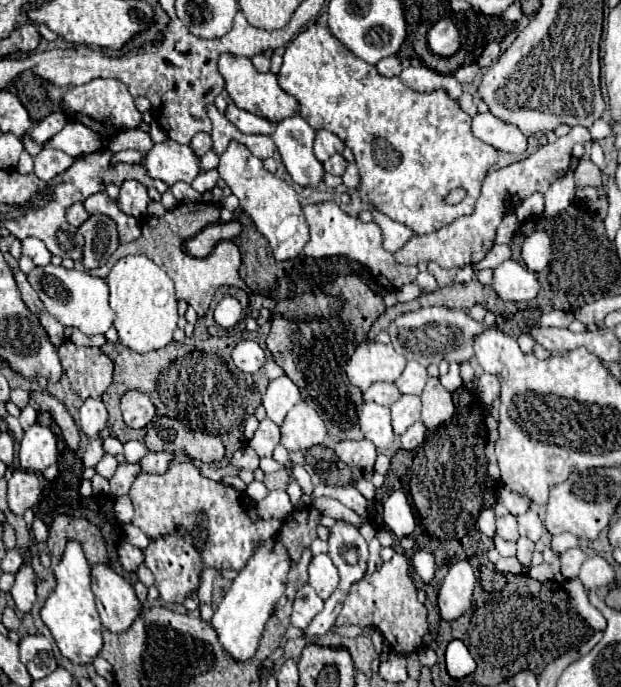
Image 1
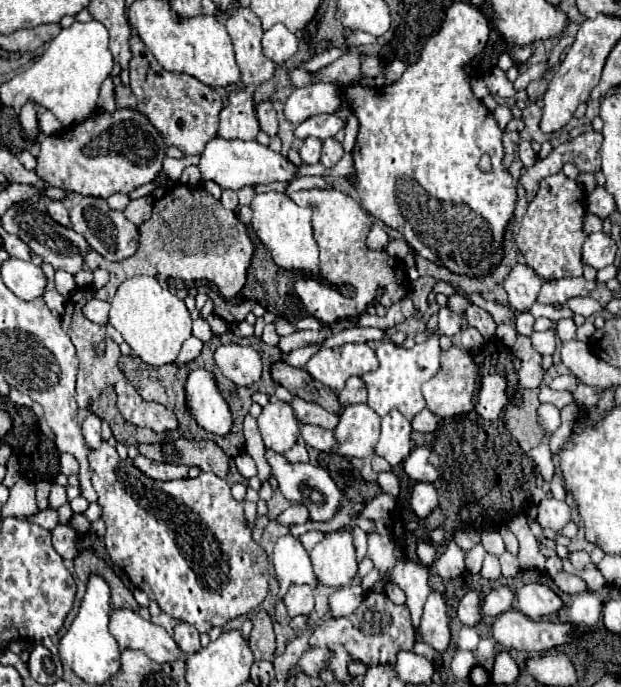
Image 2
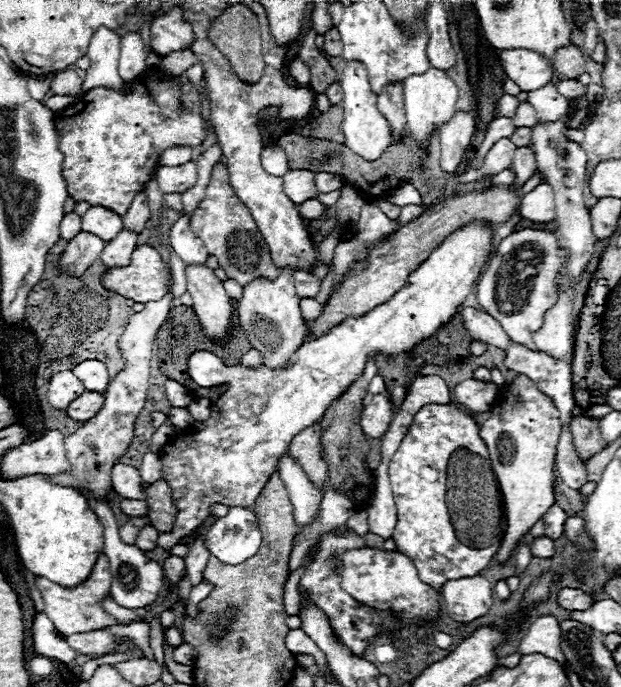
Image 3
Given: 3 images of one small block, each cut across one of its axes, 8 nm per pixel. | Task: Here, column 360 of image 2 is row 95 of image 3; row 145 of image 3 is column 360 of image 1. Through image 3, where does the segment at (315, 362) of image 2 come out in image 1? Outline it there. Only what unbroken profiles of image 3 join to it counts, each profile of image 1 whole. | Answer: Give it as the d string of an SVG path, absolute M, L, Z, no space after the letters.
M368 342L354 350L346 364L346 376L362 392L374 382L394 382L406 368L406 358L390 344Z

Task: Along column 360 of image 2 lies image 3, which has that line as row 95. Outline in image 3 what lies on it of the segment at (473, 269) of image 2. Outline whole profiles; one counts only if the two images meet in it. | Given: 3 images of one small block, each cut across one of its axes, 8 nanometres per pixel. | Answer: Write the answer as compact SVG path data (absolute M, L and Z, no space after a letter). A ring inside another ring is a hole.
M146 70L134 82L128 84L126 90L112 90L112 88L94 88L86 92L76 104L66 108L64 112L56 114L54 126L60 138L60 150L64 152L62 162L62 176L66 178L68 194L76 202L88 202L92 206L100 204L116 214L124 216L134 200L134 196L144 190L154 164L162 156L162 152L170 146L198 146L204 142L208 124L202 118L202 94L204 88L198 84L184 84L176 86L176 78L164 76L158 70ZM88 152L98 162L88 162ZM154 158L154 162L150 162Z

